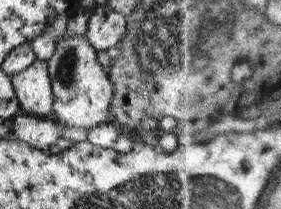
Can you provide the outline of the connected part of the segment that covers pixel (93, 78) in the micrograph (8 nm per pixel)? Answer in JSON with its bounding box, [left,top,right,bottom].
[46,36,113,130]

